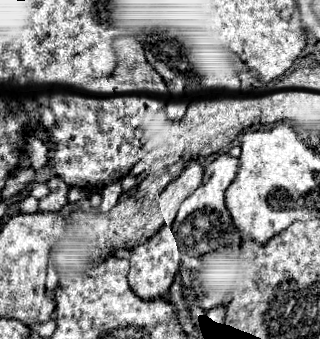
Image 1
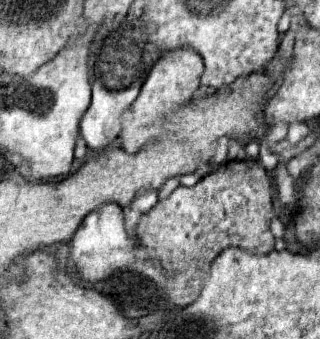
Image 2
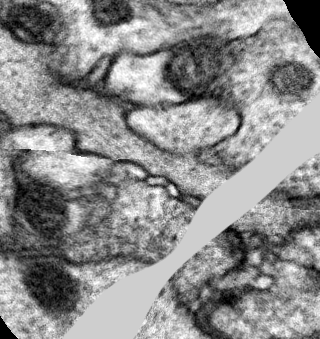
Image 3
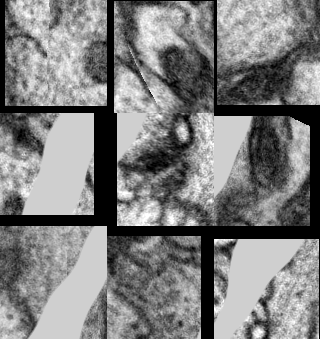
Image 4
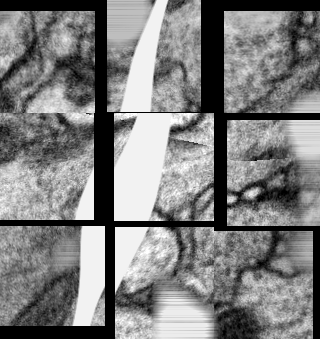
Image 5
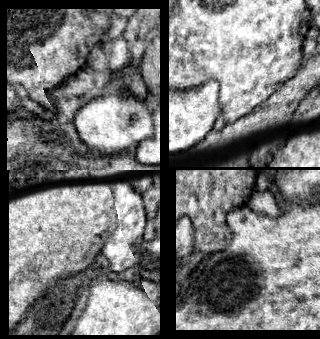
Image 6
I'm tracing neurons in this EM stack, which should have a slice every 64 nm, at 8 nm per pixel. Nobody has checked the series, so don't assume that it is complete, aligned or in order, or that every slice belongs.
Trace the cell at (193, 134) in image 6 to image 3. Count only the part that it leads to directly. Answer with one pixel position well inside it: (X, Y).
(195, 127)

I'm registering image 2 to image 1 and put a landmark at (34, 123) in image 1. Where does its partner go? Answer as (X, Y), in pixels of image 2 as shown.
(291, 225)

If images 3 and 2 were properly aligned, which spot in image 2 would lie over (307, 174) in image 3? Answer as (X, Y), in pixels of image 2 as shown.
(253, 47)

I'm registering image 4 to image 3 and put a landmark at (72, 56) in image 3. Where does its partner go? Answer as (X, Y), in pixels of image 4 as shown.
(247, 199)

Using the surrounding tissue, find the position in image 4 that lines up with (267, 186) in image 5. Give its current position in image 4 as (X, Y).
(180, 148)

